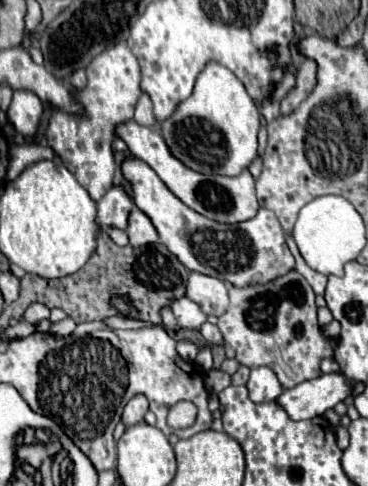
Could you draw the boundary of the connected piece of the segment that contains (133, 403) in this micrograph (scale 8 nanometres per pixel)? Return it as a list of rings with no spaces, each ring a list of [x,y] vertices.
[[[135,396],[127,402],[125,410],[123,410],[123,424],[125,426],[133,426],[133,424],[139,424],[143,422],[143,416],[147,414],[149,410],[149,404],[147,404],[147,398],[145,396]]]

